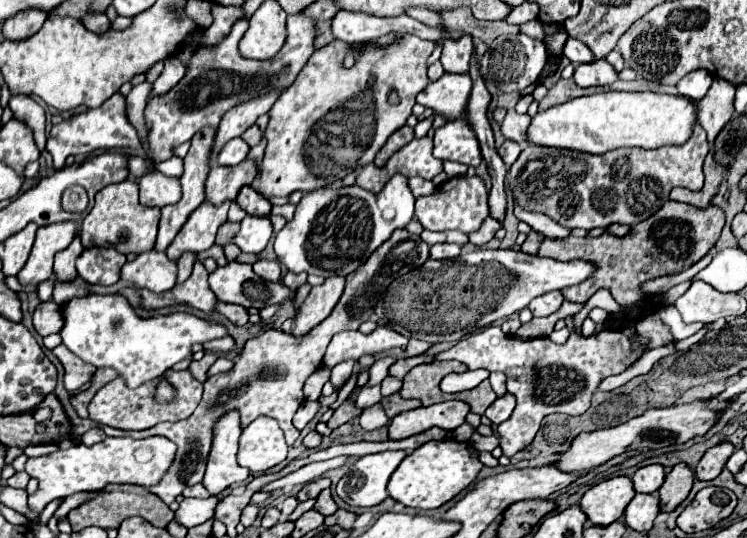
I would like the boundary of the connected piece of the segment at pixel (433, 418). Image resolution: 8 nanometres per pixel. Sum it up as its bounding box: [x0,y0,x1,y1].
[390,400,470,440]

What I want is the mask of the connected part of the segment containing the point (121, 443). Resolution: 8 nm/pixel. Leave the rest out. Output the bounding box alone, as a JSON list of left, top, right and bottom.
[26,436,176,512]

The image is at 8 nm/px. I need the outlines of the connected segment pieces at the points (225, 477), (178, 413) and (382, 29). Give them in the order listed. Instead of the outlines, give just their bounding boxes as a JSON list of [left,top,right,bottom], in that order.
[[204,408,250,496],[88,378,202,430],[332,10,440,44]]

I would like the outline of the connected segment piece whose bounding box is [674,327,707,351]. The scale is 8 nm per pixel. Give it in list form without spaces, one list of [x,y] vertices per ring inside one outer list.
[[[703,327],[702,329],[700,329],[700,332],[698,332],[686,339],[676,341],[674,343],[674,345],[675,345],[676,349],[679,351],[689,350],[693,344],[701,342],[702,338],[704,337],[704,335],[706,333],[707,333],[707,329],[705,327]]]

